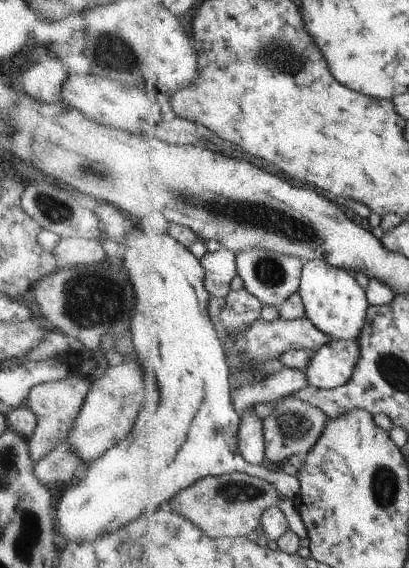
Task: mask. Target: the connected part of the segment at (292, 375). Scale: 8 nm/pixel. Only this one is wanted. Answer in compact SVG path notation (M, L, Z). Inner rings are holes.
M289 368L275 371L272 376L256 384L233 388L236 410L241 413L259 404L272 404L311 386L307 369Z

